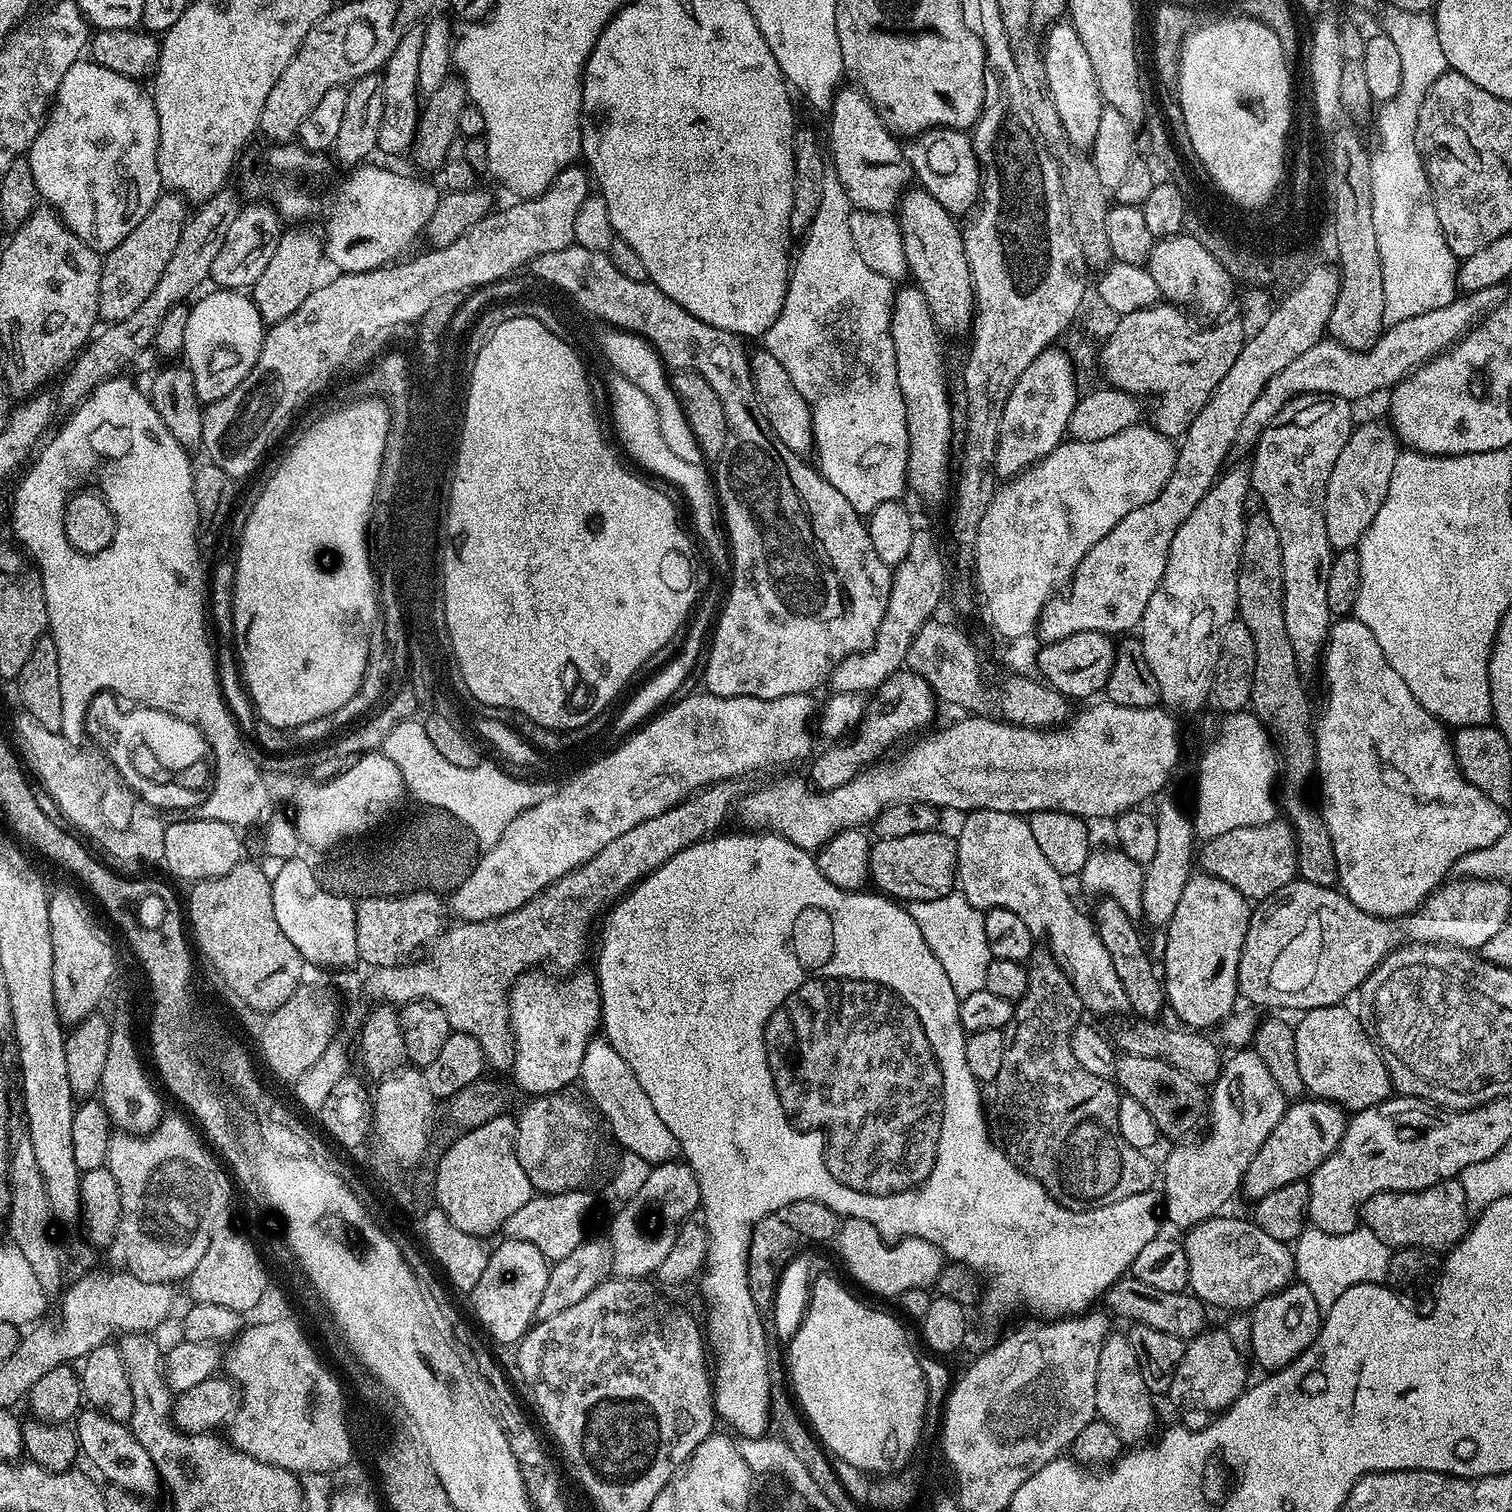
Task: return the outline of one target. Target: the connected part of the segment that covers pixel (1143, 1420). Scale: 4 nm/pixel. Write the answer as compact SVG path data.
M1113 1331L1102 1343L1102 1354L1098 1359L1094 1399L1097 1417L1114 1426L1114 1430L1118 1430L1118 1438L1125 1445L1139 1446L1153 1435L1156 1408L1152 1405L1152 1400L1154 1400L1154 1393L1146 1386L1140 1363L1134 1354L1134 1346L1130 1346L1127 1335L1123 1331Z

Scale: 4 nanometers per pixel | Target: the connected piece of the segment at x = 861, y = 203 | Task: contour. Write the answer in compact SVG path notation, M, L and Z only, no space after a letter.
M844 86L836 93L832 106L827 113L828 140L826 136L826 152L830 157L831 171L835 172L838 182L846 190L850 202L856 208L871 212L892 212L900 203L900 197L913 183L912 168L904 156L901 141L882 122L882 118L874 110L871 102L865 98L863 92L855 86Z

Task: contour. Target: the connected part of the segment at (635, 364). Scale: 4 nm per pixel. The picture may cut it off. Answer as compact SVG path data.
M608 330L600 340L600 348L608 359L609 369L622 374L622 378L630 378L630 382L634 382L634 386L638 386L638 390L642 390L642 394L646 394L650 402L654 402L654 410L658 410L658 426L662 426L662 439L666 442L666 447L685 462L704 464L702 446L698 446L698 438L694 438L694 430L690 430L690 422L686 422L686 414L672 388L669 369L652 343L643 340L635 332Z

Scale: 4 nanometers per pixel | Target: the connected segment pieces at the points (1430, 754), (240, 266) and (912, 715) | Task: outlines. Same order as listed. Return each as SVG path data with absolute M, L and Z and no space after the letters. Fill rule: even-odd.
M1340 618L1328 629L1328 643L1322 653L1322 672L1328 683L1328 693L1324 696L1324 709L1319 709L1314 720L1316 733L1316 774L1318 777L1318 807L1320 817L1324 819L1326 830L1330 834L1330 842L1334 846L1334 862L1338 866L1338 887L1345 896L1371 916L1380 916L1384 920L1395 921L1396 916L1407 917L1423 904L1424 899L1431 896L1437 888L1445 883L1444 878L1455 869L1463 856L1474 850L1482 850L1486 846L1494 846L1502 834L1510 827L1506 808L1496 805L1463 776L1456 763L1453 752L1453 741L1450 732L1435 716L1428 713L1424 707L1410 694L1410 686L1402 682L1398 670L1386 662L1386 654L1382 654L1382 646L1378 646L1378 638L1370 634L1370 626L1362 626L1355 618Z
M271 203L252 204L241 207L238 218L234 218L234 222L230 225L230 231L226 233L226 242L222 242L222 250L218 250L218 254L214 257L214 266L210 266L210 280L217 289L220 290L248 290L253 284L258 282L258 278L262 275L262 270L266 270L266 266L270 263L270 258L274 254L275 248L280 241L280 233L282 231L282 217Z
M911 670L895 672L876 689L867 705L864 719L856 725L851 735L829 743L827 745L829 748L820 757L817 755L811 761L811 764L813 763L811 783L817 789L827 790L850 782L857 772L875 763L884 748L898 743L903 736L910 735L915 728L926 727L935 718L936 707L938 701L926 678Z

